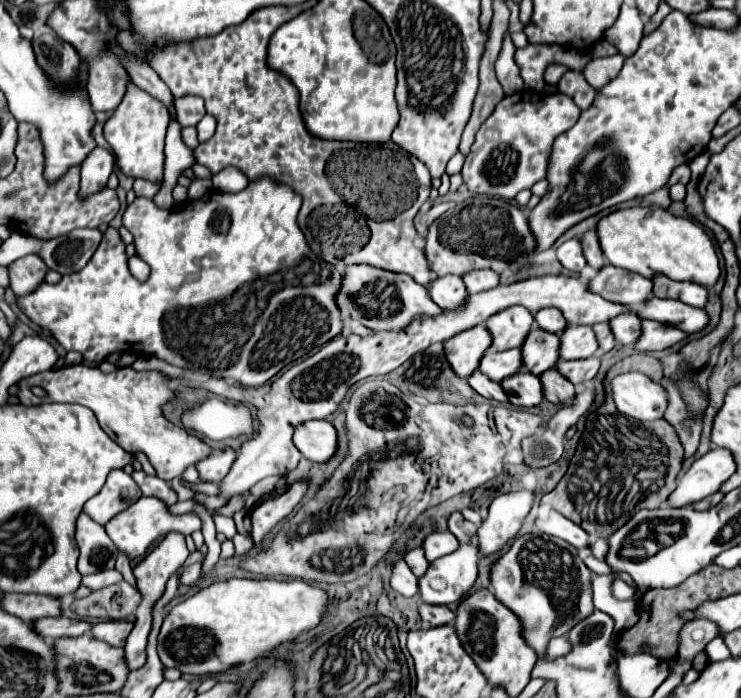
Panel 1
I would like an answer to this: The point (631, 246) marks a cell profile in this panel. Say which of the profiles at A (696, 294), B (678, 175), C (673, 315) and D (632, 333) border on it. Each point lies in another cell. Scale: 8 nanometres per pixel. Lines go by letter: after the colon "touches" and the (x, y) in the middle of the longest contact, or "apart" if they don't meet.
A: touches (680, 280)
B: apart
C: apart
D: apart

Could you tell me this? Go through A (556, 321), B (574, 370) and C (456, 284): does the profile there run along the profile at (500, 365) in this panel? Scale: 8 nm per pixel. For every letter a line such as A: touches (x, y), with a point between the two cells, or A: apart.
A: apart
B: apart
C: apart

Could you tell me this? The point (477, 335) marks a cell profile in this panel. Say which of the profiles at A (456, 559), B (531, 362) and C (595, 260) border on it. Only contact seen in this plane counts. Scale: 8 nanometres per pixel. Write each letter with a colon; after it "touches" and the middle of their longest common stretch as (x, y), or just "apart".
A: apart
B: apart
C: apart

